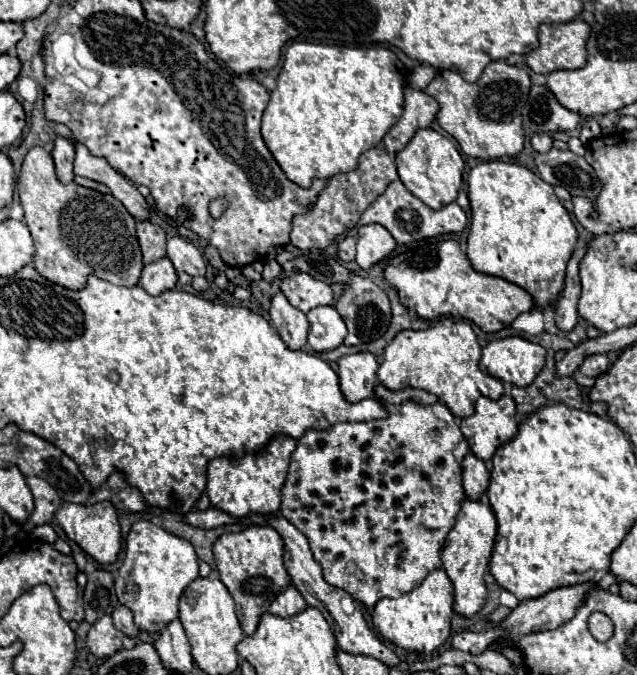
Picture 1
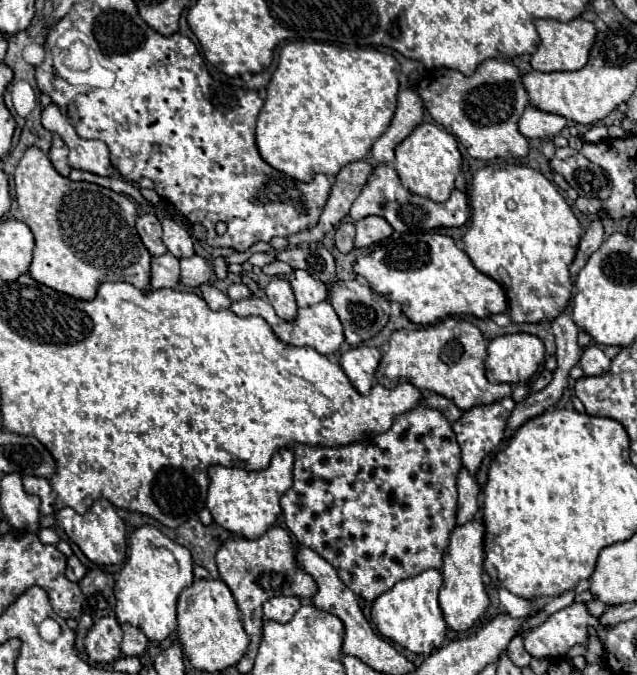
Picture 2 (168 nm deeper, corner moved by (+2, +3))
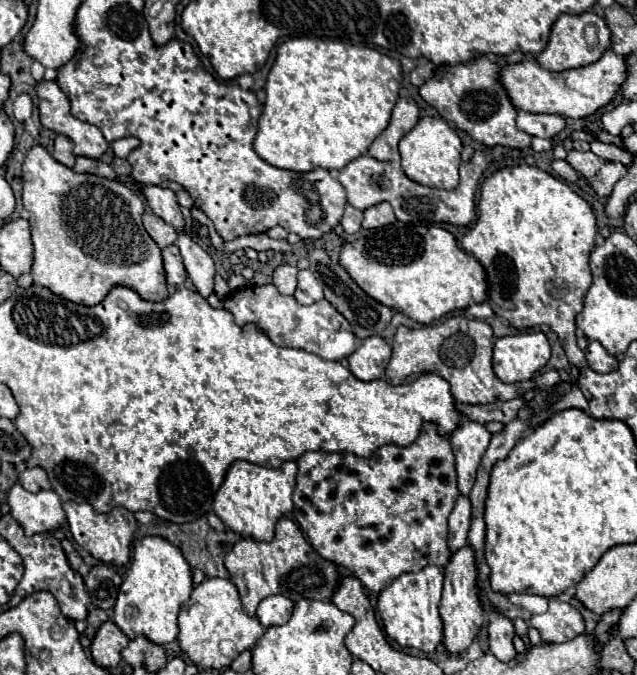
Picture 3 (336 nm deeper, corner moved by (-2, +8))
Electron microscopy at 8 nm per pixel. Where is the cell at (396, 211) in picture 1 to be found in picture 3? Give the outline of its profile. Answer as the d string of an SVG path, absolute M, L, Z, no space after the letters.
M493 146L487 150L475 150L469 162L463 162L459 168L461 182L453 190L437 190L423 184L417 184L405 176L401 168L395 168L391 162L379 162L371 156L359 156L351 160L339 174L337 180L347 190L347 202L357 210L367 210L379 202L389 202L395 210L397 220L401 222L423 222L423 224L455 224L469 226L475 220L475 190L489 162L499 162L503 158L521 158L523 152L507 146Z

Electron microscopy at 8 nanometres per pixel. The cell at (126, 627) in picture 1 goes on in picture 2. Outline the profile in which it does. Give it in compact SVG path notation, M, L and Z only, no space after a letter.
M123 623L121 625L125 637L123 637L123 643L121 643L121 653L123 655L141 655L145 649L147 649L147 637L133 625L129 623Z

